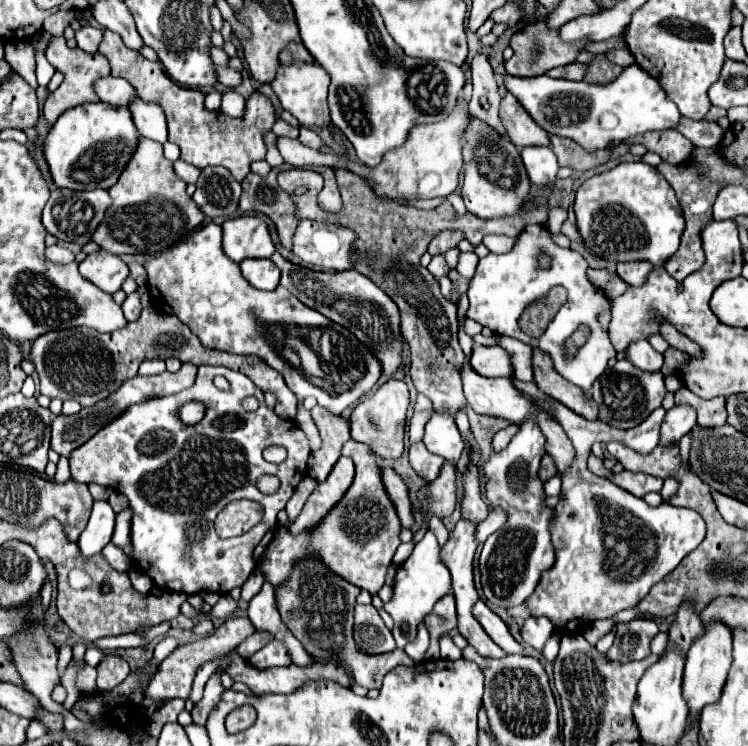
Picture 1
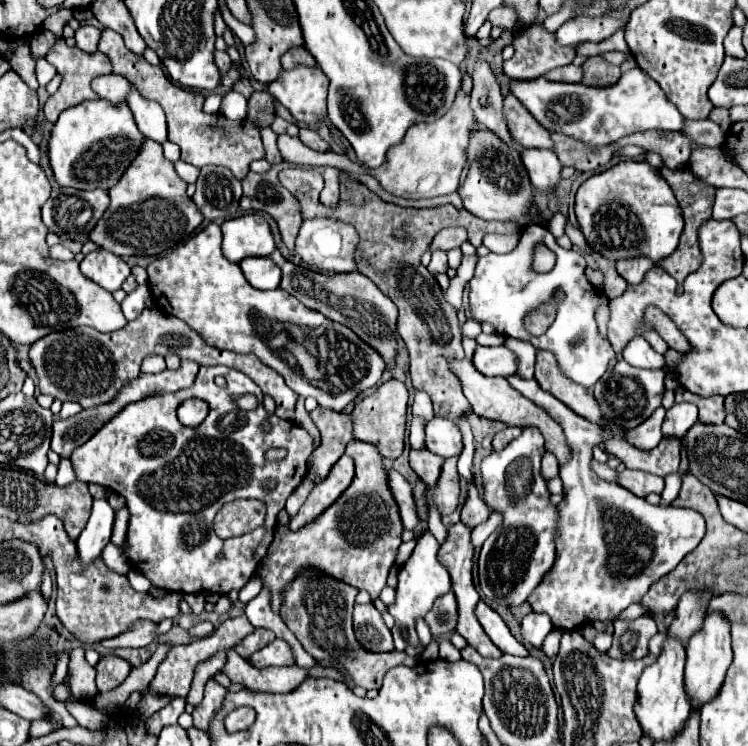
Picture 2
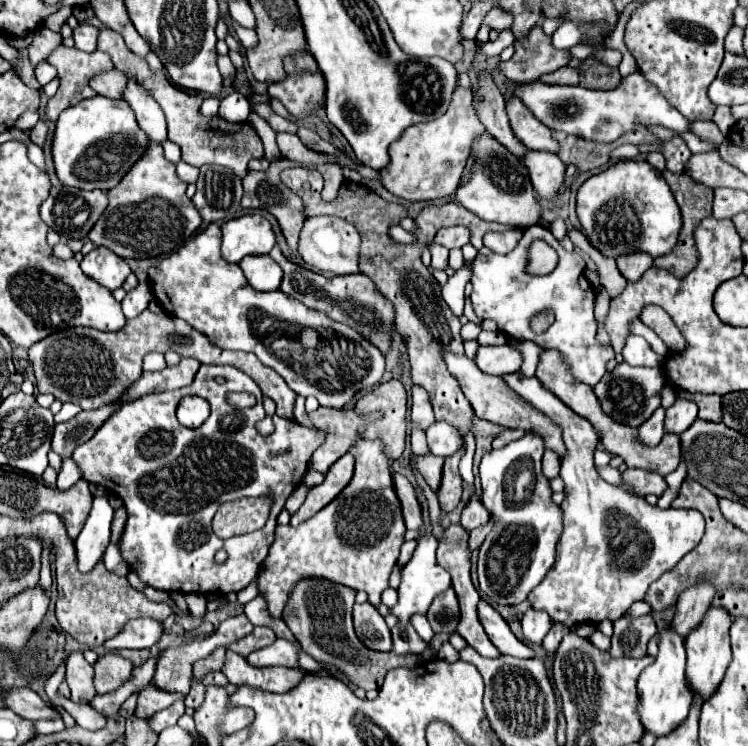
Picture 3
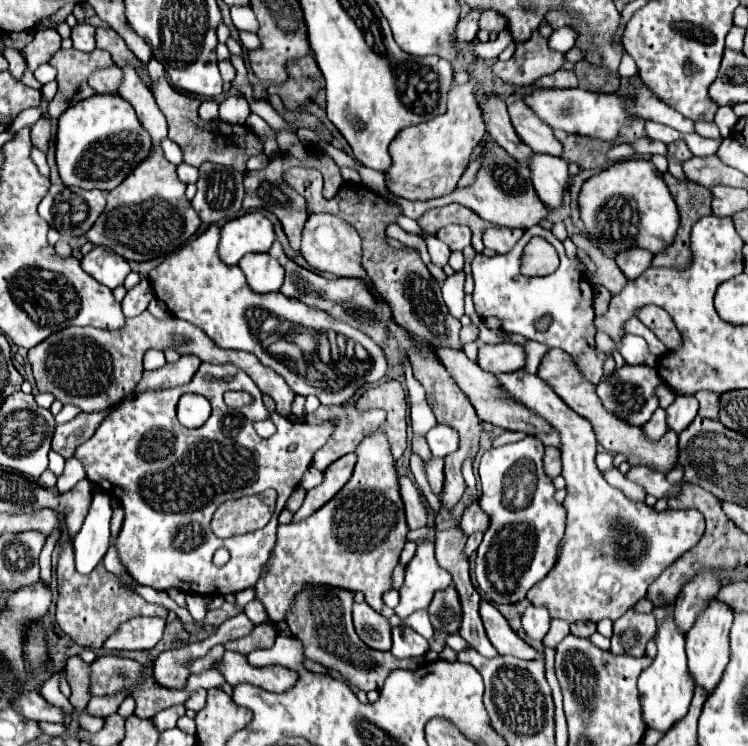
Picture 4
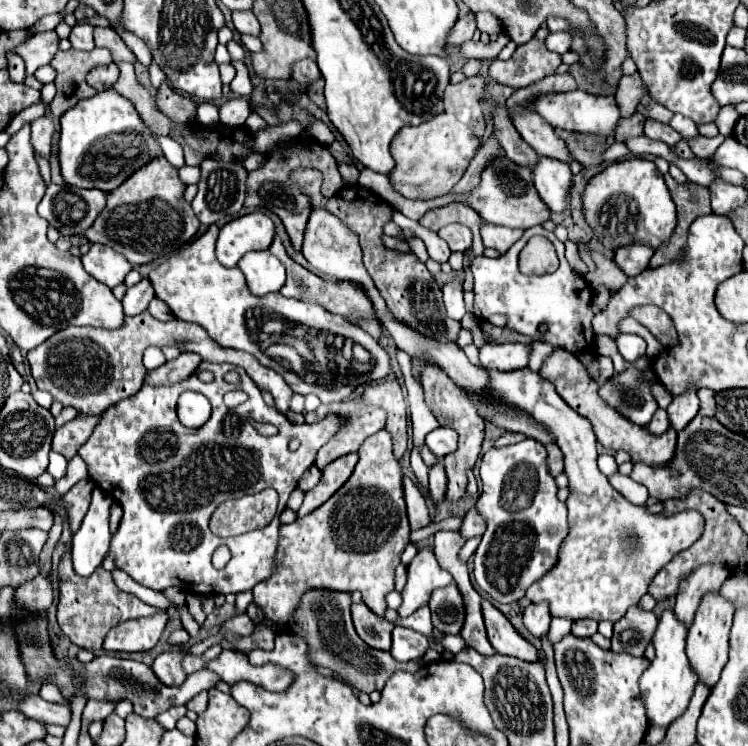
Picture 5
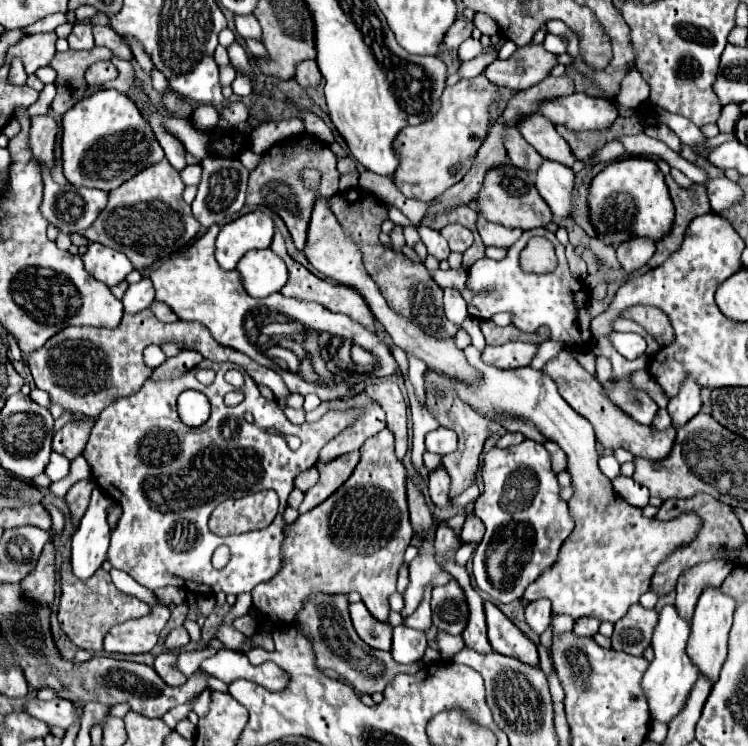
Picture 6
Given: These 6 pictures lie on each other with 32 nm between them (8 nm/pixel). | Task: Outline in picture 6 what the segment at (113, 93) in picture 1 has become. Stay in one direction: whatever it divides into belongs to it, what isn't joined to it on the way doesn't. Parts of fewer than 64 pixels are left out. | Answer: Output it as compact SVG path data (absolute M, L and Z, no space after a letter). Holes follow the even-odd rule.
M108 62L108 64L94 64L94 68L88 68L88 72L86 72L86 82L90 86L100 86L104 82L114 80L116 76L118 76L118 70L116 70L116 66L112 62Z

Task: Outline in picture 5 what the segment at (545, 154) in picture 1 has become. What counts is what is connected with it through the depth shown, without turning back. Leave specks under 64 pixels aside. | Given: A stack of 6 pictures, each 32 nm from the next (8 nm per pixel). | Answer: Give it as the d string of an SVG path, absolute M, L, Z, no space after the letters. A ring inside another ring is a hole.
M540 156L536 166L532 168L534 174L534 186L544 200L544 204L552 212L562 212L566 208L566 198L572 186L572 172L566 162Z

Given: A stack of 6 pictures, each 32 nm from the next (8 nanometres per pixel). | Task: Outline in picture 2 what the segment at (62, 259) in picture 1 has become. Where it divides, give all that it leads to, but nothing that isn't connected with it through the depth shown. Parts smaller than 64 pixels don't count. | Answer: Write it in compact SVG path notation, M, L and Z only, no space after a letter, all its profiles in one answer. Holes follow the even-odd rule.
M62 244L50 246L48 256L50 256L50 258L54 258L54 260L62 260L62 262L68 262L68 260L72 260L72 258L74 258L74 254L72 254L68 248L64 248Z

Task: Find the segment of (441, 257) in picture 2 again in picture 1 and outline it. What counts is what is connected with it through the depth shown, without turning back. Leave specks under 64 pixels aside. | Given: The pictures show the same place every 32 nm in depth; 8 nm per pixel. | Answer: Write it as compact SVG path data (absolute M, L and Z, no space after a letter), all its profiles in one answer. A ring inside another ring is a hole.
M438 254L438 256L434 256L434 258L432 258L432 262L428 264L428 270L430 270L430 274L432 274L436 280L440 280L442 276L448 276L450 266L444 262L444 256L442 256L442 254Z

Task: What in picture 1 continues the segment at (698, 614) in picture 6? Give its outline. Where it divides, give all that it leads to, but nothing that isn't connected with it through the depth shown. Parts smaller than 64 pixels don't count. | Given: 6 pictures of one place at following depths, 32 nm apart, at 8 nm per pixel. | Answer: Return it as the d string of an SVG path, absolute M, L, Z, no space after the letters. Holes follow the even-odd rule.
M710 622L704 628L704 636L700 636L688 650L686 668L684 668L684 682L682 682L682 696L690 710L690 720L698 720L702 708L708 704L716 704L722 696L722 688L726 684L726 676L732 662L732 632L718 622Z

